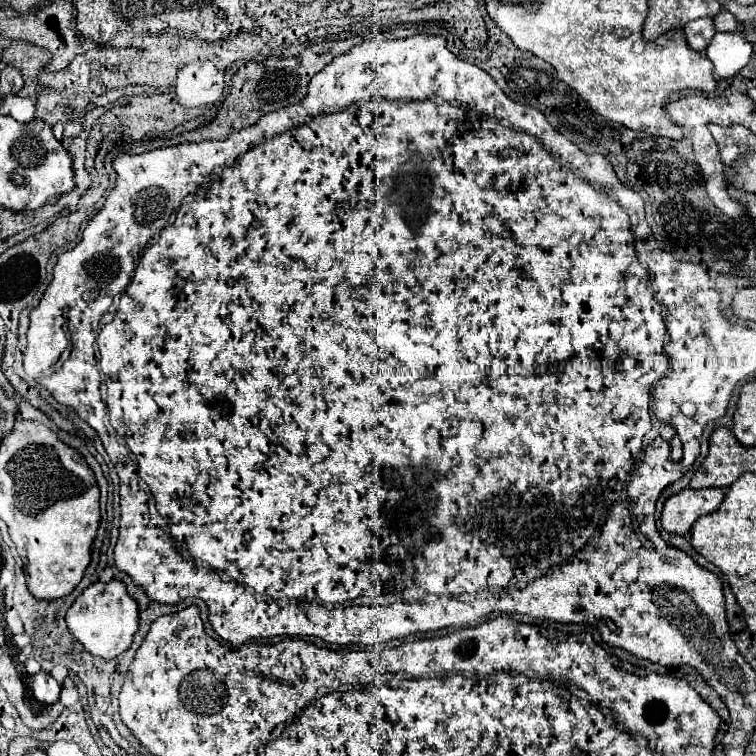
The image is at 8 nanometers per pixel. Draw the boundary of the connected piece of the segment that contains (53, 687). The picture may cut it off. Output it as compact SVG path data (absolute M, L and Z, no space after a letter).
M41 671L37 675L33 675L31 681L31 689L37 701L45 703L45 705L53 705L59 701L59 693L61 693L61 683L57 683L49 673Z

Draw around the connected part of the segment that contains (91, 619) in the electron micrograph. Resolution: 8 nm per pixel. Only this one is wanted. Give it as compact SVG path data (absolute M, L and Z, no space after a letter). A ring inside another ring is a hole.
M117 579L103 583L91 583L69 607L65 615L67 627L73 637L85 647L87 653L101 659L117 659L123 651L129 649L135 631L139 629L139 609L137 603L129 597L125 585Z

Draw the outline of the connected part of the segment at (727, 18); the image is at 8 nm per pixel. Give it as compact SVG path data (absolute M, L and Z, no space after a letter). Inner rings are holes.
M724 9L713 19L713 22L718 32L729 31L743 33L744 31L742 24L737 22L734 15Z

